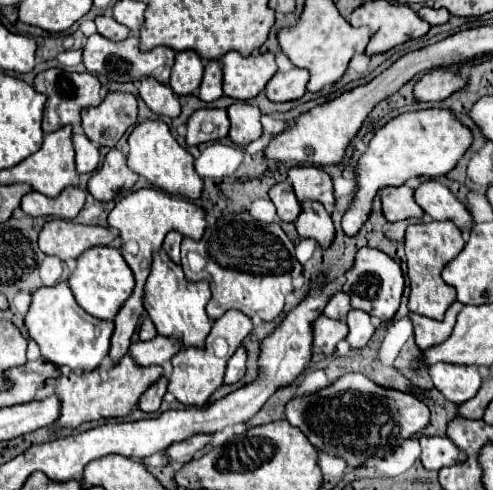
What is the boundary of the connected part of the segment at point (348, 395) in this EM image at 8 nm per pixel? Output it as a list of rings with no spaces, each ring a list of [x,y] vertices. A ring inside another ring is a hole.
[[[345,374],[321,392],[293,398],[285,416],[315,448],[341,456],[349,466],[361,466],[369,456],[383,458],[401,440],[421,432],[429,422],[429,408],[413,394],[381,388],[363,374]]]

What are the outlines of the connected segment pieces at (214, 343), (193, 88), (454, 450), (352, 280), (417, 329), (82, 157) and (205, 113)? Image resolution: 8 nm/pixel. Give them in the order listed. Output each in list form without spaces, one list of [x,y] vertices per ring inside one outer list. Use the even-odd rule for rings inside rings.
[[[239,310],[225,312],[219,320],[213,322],[213,328],[205,338],[205,348],[185,348],[173,356],[173,374],[169,378],[167,390],[185,406],[203,406],[209,396],[223,384],[225,364],[241,346],[243,338],[253,330],[253,322]]]
[[[183,50],[175,56],[175,64],[171,70],[169,86],[175,94],[195,94],[203,78],[203,64],[197,52]]]
[[[421,436],[421,462],[429,470],[441,470],[445,466],[455,466],[465,462],[465,452],[457,448],[449,438],[441,436]]]
[[[363,248],[357,252],[355,266],[345,276],[347,276],[347,282],[343,284],[343,290],[351,296],[351,308],[365,310],[369,316],[375,316],[381,322],[389,322],[395,316],[403,296],[405,278],[403,278],[401,266],[393,258],[389,258],[385,252]]]
[[[453,302],[449,312],[445,314],[445,320],[439,322],[439,320],[429,320],[425,316],[419,316],[419,314],[409,314],[411,322],[413,322],[413,332],[415,332],[415,342],[421,350],[425,348],[431,348],[433,344],[441,344],[443,340],[449,338],[449,332],[453,330],[453,324],[455,324],[455,316],[457,312],[461,310],[463,306],[459,302]]]
[[[73,134],[73,144],[75,144],[75,162],[77,162],[77,172],[95,172],[99,168],[99,148],[85,136],[85,134]]]
[[[203,108],[197,110],[187,122],[187,146],[197,146],[201,142],[211,142],[225,138],[229,134],[227,110]]]

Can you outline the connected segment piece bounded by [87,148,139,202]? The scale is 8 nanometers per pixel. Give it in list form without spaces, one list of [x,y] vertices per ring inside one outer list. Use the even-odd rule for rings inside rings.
[[[111,148],[103,160],[103,166],[91,176],[87,188],[97,200],[109,202],[119,192],[131,190],[137,178],[139,174],[127,166],[127,156],[121,150]]]

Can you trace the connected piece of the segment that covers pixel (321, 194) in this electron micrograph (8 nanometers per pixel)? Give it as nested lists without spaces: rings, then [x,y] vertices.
[[[293,166],[289,170],[289,180],[293,190],[303,200],[315,200],[321,204],[333,204],[333,182],[329,174],[319,166]]]

